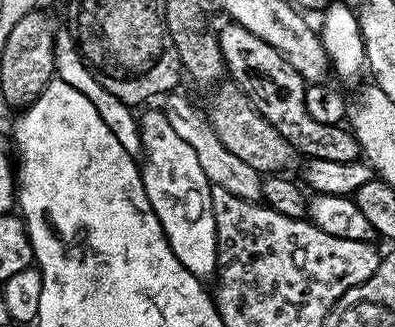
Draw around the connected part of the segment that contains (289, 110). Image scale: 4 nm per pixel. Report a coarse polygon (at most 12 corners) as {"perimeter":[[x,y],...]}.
{"perimeter":[[234,22],[225,72],[300,157],[360,159],[355,133],[317,122],[306,80]]}

